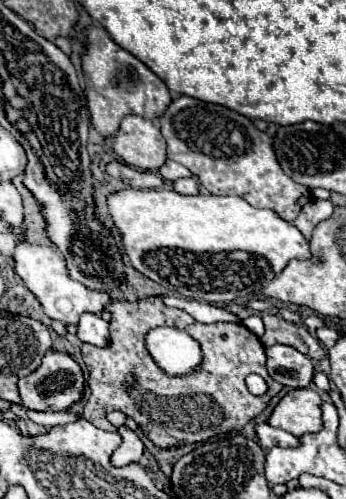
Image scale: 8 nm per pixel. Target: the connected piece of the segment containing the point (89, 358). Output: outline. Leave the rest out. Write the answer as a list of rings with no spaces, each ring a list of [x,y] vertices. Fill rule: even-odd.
[[[147,296],[143,300],[135,302],[111,302],[111,322],[109,322],[109,332],[111,332],[111,344],[105,348],[97,346],[87,346],[83,344],[83,360],[89,368],[89,386],[91,386],[91,396],[85,404],[83,416],[105,416],[111,410],[121,410],[123,414],[131,416],[143,434],[155,444],[155,448],[173,448],[173,446],[183,446],[183,444],[201,444],[207,442],[213,436],[219,436],[221,432],[239,432],[249,420],[257,418],[269,404],[269,400],[279,394],[283,388],[277,384],[265,368],[265,346],[261,346],[261,340],[251,334],[243,324],[237,322],[213,322],[213,324],[203,324],[197,322],[193,316],[189,316],[185,310],[179,308],[169,308],[163,304],[163,296]],[[157,326],[173,326],[179,330],[185,330],[193,340],[199,342],[203,360],[201,366],[197,366],[193,372],[185,376],[171,376],[165,374],[153,358],[149,358],[149,350],[145,350],[145,334]],[[247,374],[259,374],[267,382],[267,392],[263,396],[255,396],[247,390],[245,378]]]

